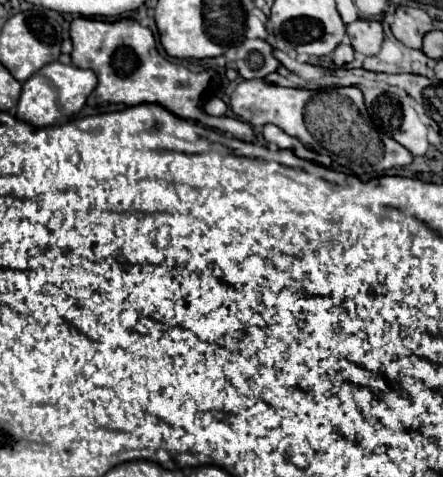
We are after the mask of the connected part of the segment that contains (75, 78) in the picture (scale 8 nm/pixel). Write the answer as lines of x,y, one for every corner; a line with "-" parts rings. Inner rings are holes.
60,61
48,63
36,75
22,83
22,95
16,109
16,119
34,127
48,127
74,117
86,103
86,97
96,87
96,73
74,65
62,65

